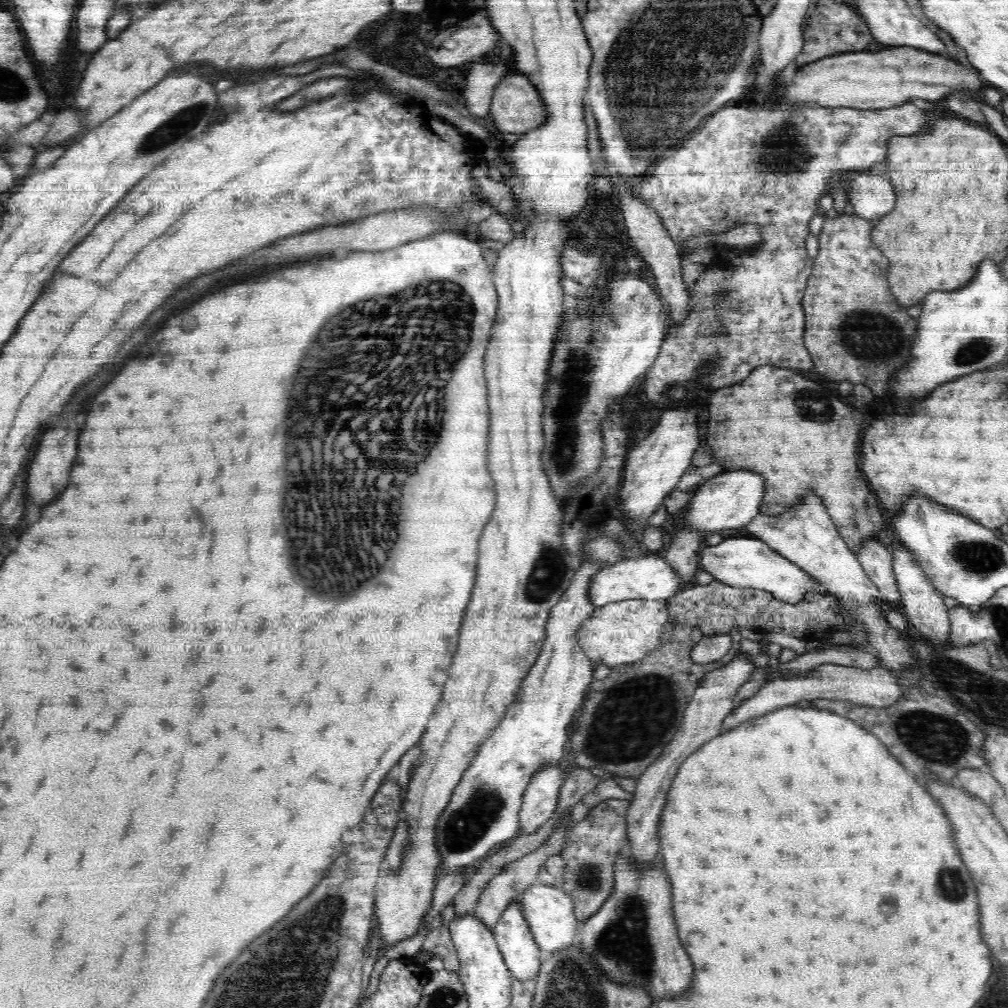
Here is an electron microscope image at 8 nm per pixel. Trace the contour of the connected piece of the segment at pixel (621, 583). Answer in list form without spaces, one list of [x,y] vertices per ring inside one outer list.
[[[661,553],[642,554],[632,559],[624,558],[596,574],[589,588],[589,600],[595,607],[633,599],[666,601],[686,587],[677,570],[672,569]]]

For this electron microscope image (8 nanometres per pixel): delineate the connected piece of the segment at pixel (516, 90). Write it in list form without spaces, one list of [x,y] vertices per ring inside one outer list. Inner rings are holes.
[[[514,71],[512,76],[506,75],[506,78],[502,78],[500,84],[495,87],[489,114],[492,115],[495,126],[502,134],[504,132],[524,134],[534,128],[540,128],[542,124],[548,122],[547,108],[544,107],[540,98],[540,93],[537,92],[530,79],[526,75]]]

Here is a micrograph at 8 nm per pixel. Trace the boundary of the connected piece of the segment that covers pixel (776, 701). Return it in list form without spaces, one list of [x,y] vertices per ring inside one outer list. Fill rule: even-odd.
[[[820,664],[820,666],[816,666],[816,668],[801,675],[795,675],[790,678],[779,676],[763,684],[752,698],[744,700],[740,706],[737,706],[726,716],[722,723],[722,732],[732,730],[732,728],[740,726],[746,720],[764,716],[764,714],[774,712],[778,708],[796,705],[796,702],[801,702],[802,700],[816,700],[816,698],[820,698],[882,708],[891,706],[899,701],[900,696],[906,694],[907,691],[900,689],[898,678],[894,672],[886,671],[886,669],[880,666],[870,668],[870,670],[862,670],[850,666]]]

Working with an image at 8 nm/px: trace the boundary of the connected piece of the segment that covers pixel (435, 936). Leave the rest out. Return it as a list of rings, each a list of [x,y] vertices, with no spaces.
[[[442,922],[440,927],[429,931],[426,940],[424,940],[423,953],[440,957],[443,960],[444,969],[450,972],[457,972],[460,968],[458,953],[452,942],[448,922]]]

